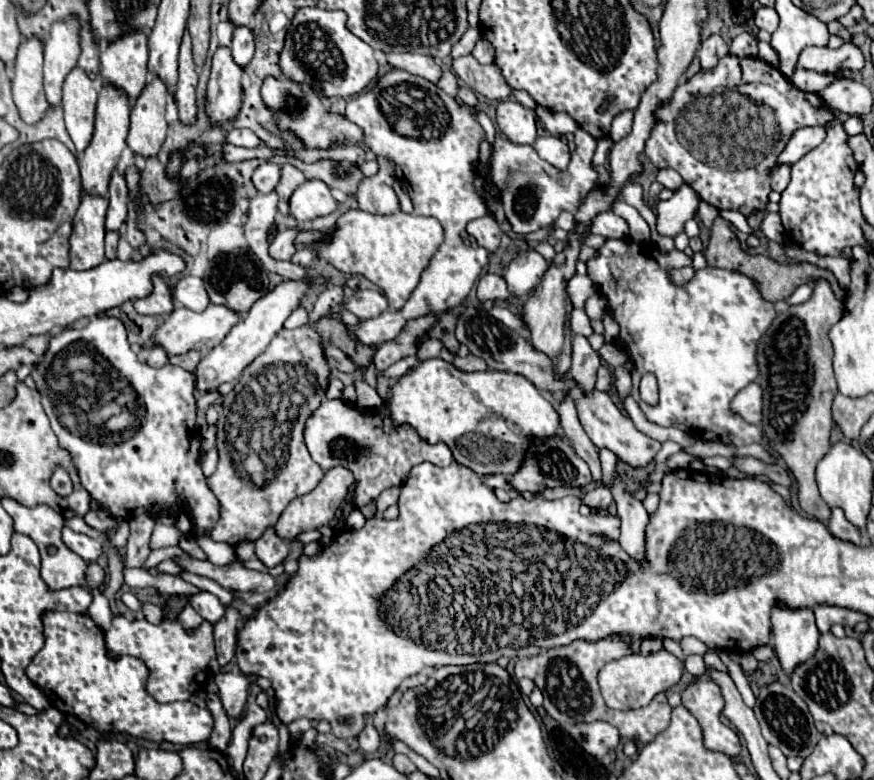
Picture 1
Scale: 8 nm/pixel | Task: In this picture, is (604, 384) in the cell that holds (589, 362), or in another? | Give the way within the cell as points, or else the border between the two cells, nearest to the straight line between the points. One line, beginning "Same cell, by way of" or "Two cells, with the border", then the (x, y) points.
Two cells, with the border (595, 389), (596, 375), (598, 369), (603, 364)

